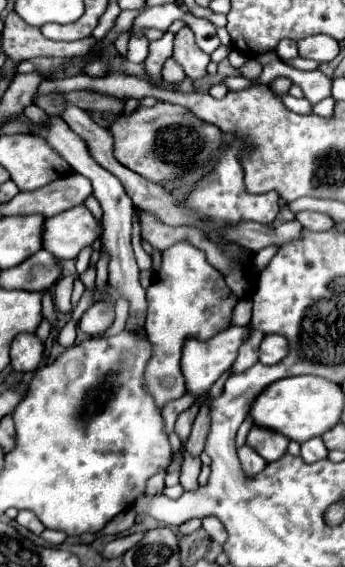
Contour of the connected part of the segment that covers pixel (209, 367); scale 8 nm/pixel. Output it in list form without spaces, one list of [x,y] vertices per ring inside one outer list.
[[[228,326],[224,330],[220,330],[218,334],[214,334],[208,342],[200,342],[196,338],[188,338],[188,342],[184,342],[184,350],[182,350],[182,374],[184,374],[184,382],[186,382],[186,392],[192,394],[196,400],[200,396],[204,396],[210,386],[234,364],[236,356],[238,356],[238,348],[242,344],[242,340],[248,336],[246,328],[240,326]]]

